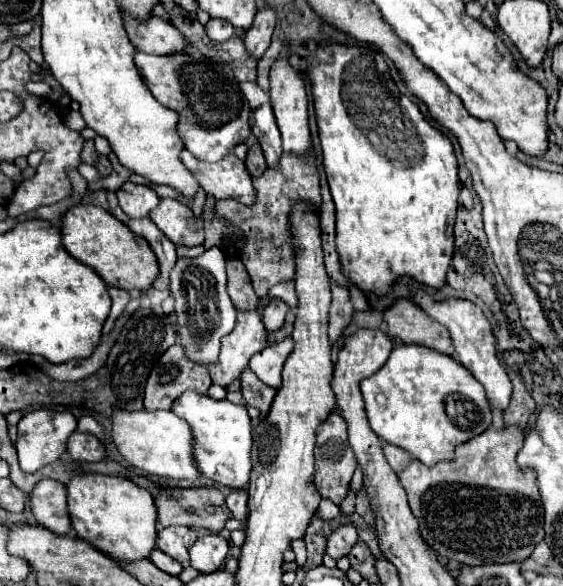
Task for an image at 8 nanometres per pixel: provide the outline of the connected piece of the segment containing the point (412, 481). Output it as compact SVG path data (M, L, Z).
M518 424L504 428L490 426L480 436L458 446L454 462L440 462L434 468L428 468L416 460L408 470L400 472L398 478L408 492L412 514L420 522L422 538L434 552L448 560L458 560L470 566L504 564L526 560L532 554L534 546L544 540L544 506L542 502L538 502L540 498L536 478L532 472L524 472L516 462L516 454L524 446L526 434L528 428Z

